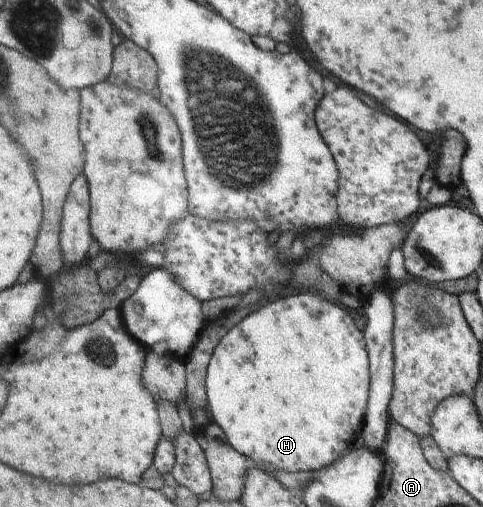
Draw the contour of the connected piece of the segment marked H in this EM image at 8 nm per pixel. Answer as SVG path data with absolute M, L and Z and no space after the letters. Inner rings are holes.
M304 291L296 295L285 296L269 303L263 303L261 309L249 314L231 329L213 352L208 365L208 379L206 390L208 393L208 409L225 433L229 443L244 456L250 457L255 463L261 464L263 469L273 471L318 471L339 460L341 455L351 447L351 444L362 435L365 416L368 412L370 398L370 357L368 354L364 331L359 331L353 317L339 305L327 301L324 293Z

